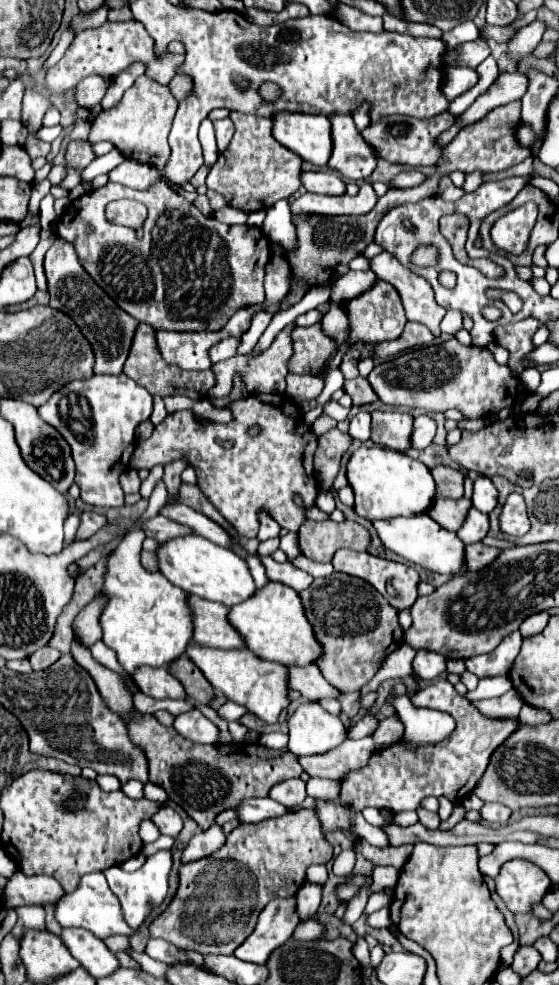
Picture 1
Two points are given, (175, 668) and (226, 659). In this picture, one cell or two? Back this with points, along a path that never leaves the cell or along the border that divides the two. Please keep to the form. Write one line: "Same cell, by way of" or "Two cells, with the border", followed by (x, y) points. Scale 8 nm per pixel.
Two cells, with the border (186, 653), (195, 663), (195, 666), (203, 672), (205, 678), (213, 685), (217, 694)

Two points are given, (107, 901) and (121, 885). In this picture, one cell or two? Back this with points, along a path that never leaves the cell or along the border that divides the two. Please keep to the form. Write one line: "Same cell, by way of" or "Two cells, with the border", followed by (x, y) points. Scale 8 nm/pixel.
Two cells, with the border (103, 872), (109, 883), (109, 888), (119, 898), (125, 922), (129, 924), (130, 929), (136, 930)

